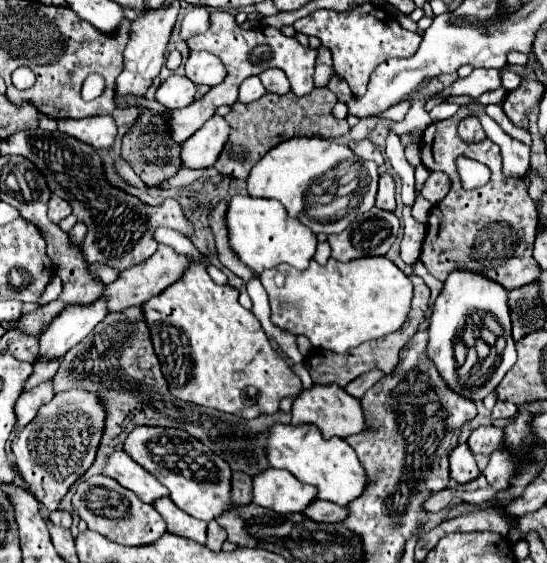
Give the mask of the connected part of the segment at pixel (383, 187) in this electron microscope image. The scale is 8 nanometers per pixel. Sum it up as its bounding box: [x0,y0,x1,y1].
[376,172,396,212]

